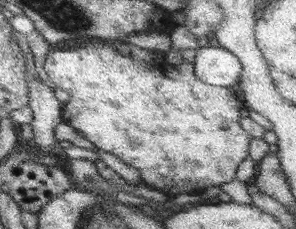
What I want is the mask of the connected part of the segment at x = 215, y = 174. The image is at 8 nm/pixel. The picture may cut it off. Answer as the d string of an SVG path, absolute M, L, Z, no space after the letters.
M86 42L79 48L71 48L68 50L55 50L46 57L44 63L46 73L54 84L63 90L66 90L71 95L71 100L64 104L65 123L73 126L75 129L81 131L84 136L91 141L96 147L106 150L107 152L117 156L127 165L131 165L138 169L141 173L141 179L148 185L169 194L172 198L181 194L197 194L204 193L211 195L217 191L217 187L231 183L238 179L238 173L241 167L251 155L252 139L254 138L242 124L243 113L241 107L247 107L246 101L241 101L235 92L231 91L229 87L214 86L213 84L205 83L200 76L196 74L196 64L186 62L184 67L177 67L166 65L165 62L159 64L147 62L145 60L135 59L135 57L128 57L121 53L121 49L117 44L112 42Z

